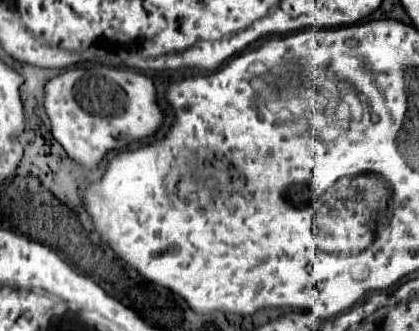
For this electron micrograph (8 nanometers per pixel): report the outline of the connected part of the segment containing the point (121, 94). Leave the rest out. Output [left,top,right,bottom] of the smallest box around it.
[44,67,164,169]

